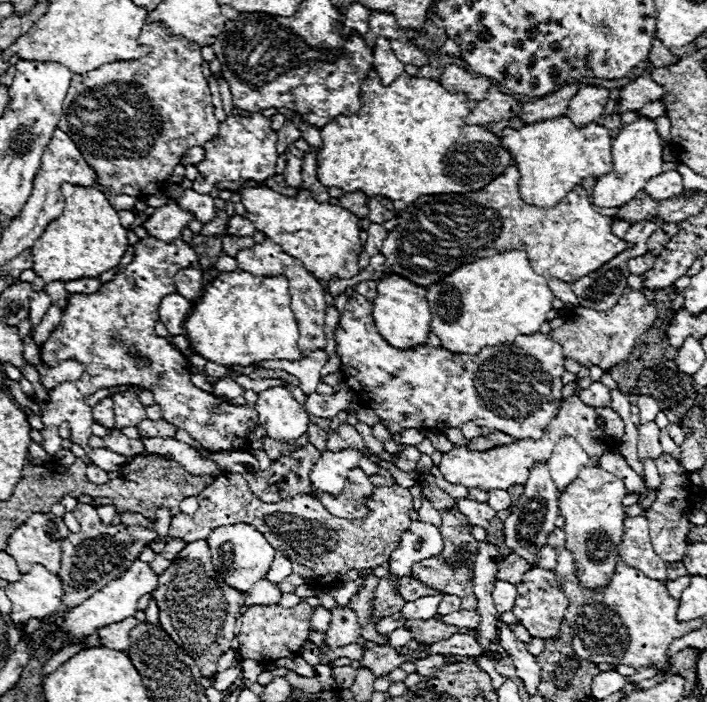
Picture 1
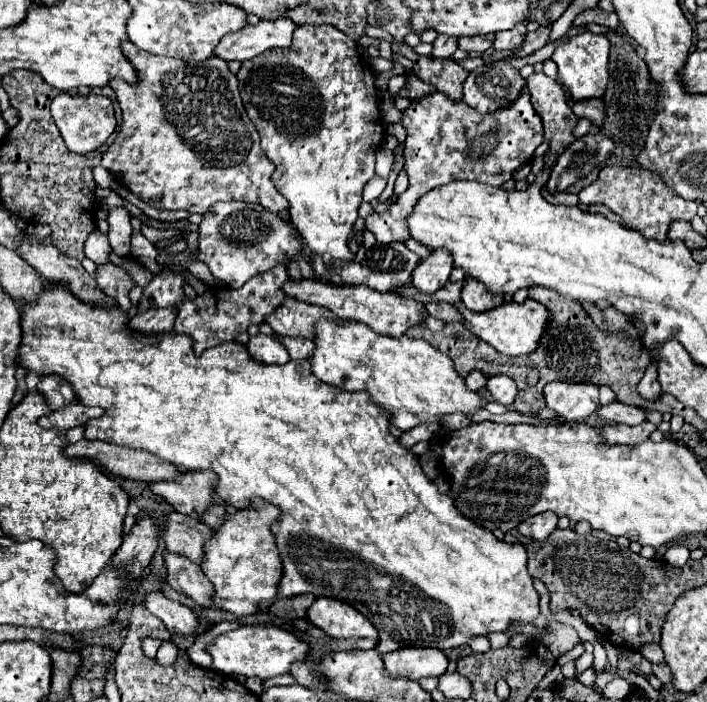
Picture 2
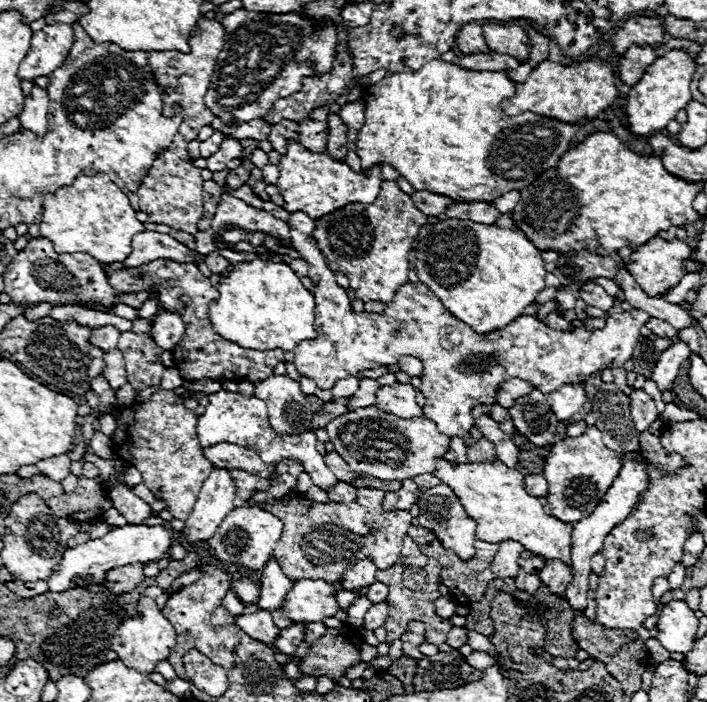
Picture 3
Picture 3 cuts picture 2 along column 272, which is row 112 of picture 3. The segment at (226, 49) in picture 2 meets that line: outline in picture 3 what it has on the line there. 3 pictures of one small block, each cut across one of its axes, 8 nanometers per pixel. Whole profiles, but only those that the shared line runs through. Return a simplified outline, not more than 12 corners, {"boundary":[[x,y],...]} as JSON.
{"boundary":[[34,86],[24,100],[20,124],[44,136],[48,132],[48,92]]}

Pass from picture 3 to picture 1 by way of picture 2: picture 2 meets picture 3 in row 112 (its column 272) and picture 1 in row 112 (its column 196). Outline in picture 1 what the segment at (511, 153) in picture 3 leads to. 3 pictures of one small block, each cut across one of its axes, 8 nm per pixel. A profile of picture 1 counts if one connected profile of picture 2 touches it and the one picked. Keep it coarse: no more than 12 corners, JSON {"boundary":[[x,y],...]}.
{"boundary":[[410,74],[322,128],[318,180],[414,202],[510,164],[466,94]]}

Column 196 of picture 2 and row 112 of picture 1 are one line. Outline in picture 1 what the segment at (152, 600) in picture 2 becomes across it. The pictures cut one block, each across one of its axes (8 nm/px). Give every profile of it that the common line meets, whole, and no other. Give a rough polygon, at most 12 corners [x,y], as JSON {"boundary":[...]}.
{"boundary":[[650,72],[622,88],[618,114],[664,96]]}

